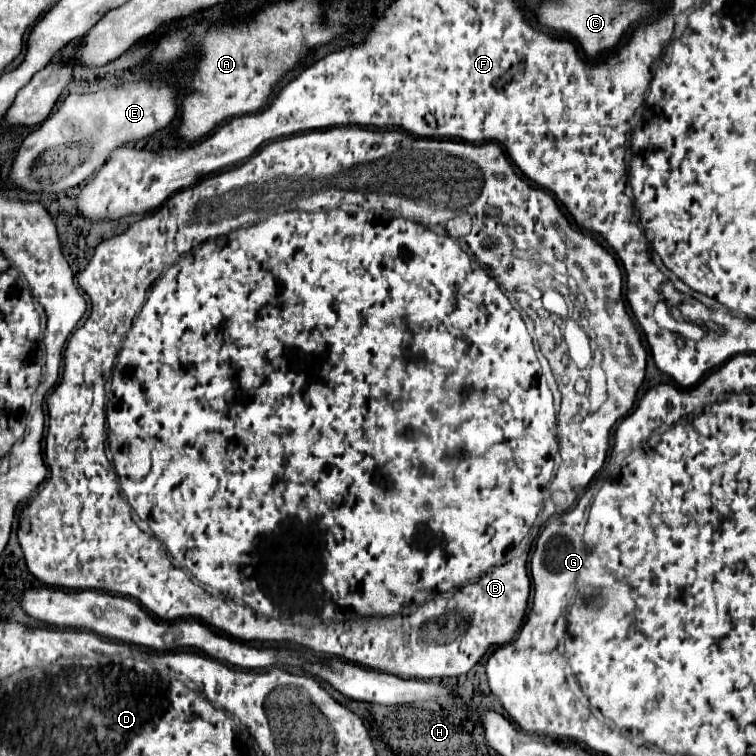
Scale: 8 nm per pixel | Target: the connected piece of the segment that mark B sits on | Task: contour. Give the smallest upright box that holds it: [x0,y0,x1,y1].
[18,126,646,680]

